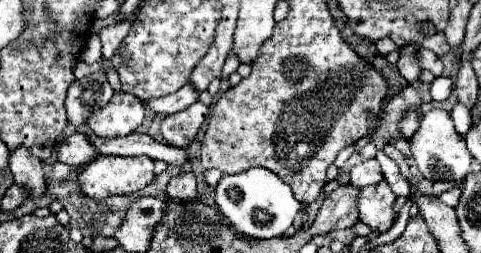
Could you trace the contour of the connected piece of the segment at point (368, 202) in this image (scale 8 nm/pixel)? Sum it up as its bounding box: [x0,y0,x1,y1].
[358,179,394,231]

